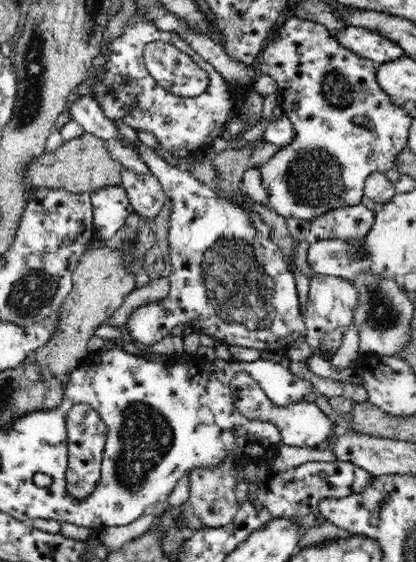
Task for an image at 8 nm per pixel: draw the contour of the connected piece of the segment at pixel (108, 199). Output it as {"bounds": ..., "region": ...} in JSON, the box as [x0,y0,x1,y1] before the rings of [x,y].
{"bounds":[90,186,132,239],"region":[[[122,186],[98,187],[90,193],[97,239],[110,239],[132,211]]]}

